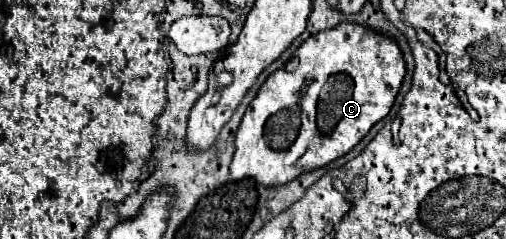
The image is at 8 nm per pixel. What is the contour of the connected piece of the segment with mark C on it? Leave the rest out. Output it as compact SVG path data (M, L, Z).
M341 23L335 29L327 29L309 37L295 55L299 67L291 73L287 69L275 71L261 85L257 97L251 101L249 109L243 115L243 121L235 135L235 155L229 167L233 181L253 179L263 187L287 185L301 173L321 169L331 161L343 157L369 133L369 129L377 121L381 121L389 113L405 75L405 61L397 43L381 33L353 23Z

